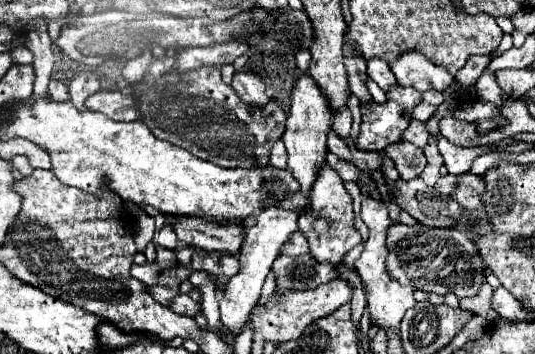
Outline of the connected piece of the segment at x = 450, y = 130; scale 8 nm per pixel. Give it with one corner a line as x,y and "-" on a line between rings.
441,119
439,122
439,132
443,138
457,146
465,146
473,140
479,138
475,124
473,122
461,122
461,120

